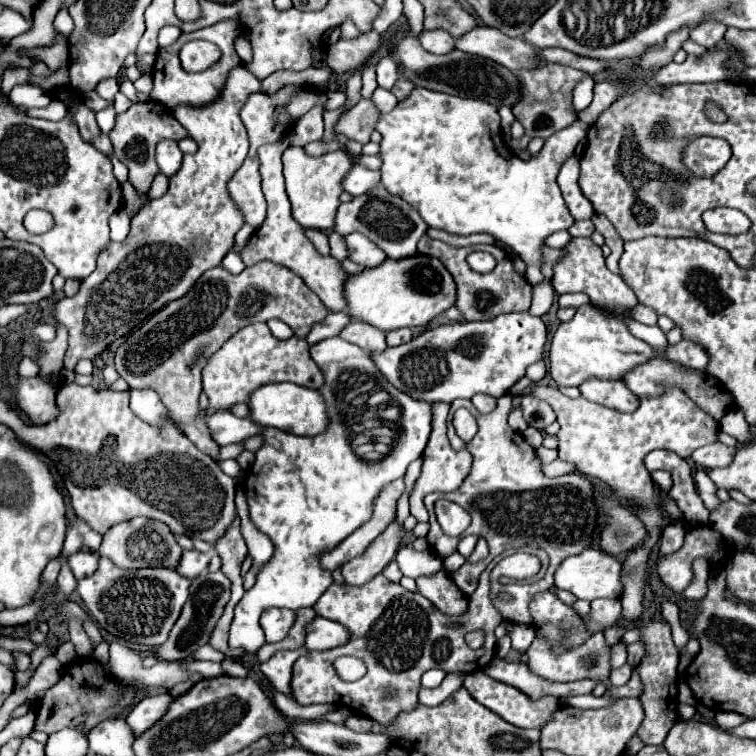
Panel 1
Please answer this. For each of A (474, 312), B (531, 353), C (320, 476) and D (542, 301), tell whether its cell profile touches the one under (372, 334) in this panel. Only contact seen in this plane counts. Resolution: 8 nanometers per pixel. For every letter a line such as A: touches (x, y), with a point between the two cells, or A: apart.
A: apart
B: touches (379, 350)
C: touches (354, 343)
D: apart

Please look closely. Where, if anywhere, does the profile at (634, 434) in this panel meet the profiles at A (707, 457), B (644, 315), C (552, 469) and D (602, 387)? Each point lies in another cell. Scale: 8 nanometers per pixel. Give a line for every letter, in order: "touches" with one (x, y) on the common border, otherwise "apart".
A: touches (702, 446)
B: apart
C: touches (570, 461)
D: touches (612, 408)

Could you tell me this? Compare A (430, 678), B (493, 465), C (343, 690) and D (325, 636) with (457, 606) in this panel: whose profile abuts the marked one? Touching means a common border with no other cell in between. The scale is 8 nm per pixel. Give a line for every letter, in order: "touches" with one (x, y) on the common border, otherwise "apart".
A: apart
B: touches (458, 586)
C: touches (440, 610)
D: apart

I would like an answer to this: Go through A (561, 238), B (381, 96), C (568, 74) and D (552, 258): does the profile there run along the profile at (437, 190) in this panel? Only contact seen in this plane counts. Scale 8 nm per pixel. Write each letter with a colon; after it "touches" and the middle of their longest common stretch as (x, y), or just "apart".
A: touches (553, 233)
B: touches (391, 109)
C: touches (560, 130)
D: touches (542, 262)

